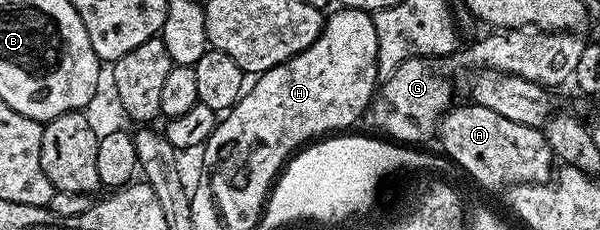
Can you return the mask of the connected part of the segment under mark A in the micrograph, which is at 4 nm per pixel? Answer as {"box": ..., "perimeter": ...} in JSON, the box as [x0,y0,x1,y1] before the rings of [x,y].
{"box":[436,103,556,189],"perimeter":[[[473,103],[455,104],[442,114],[436,130],[442,149],[471,177],[486,189],[502,189],[516,185],[541,185],[551,180],[556,169],[554,152],[548,147],[542,129],[533,129],[524,123],[512,123],[488,107]]]}

